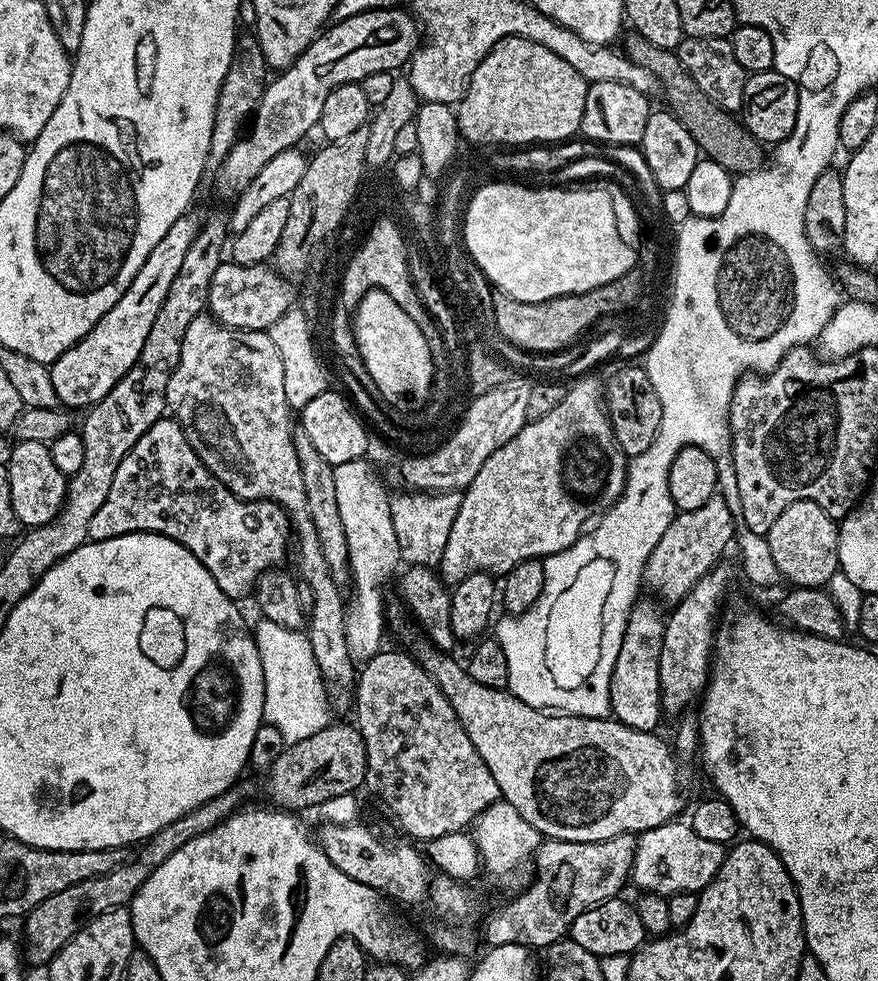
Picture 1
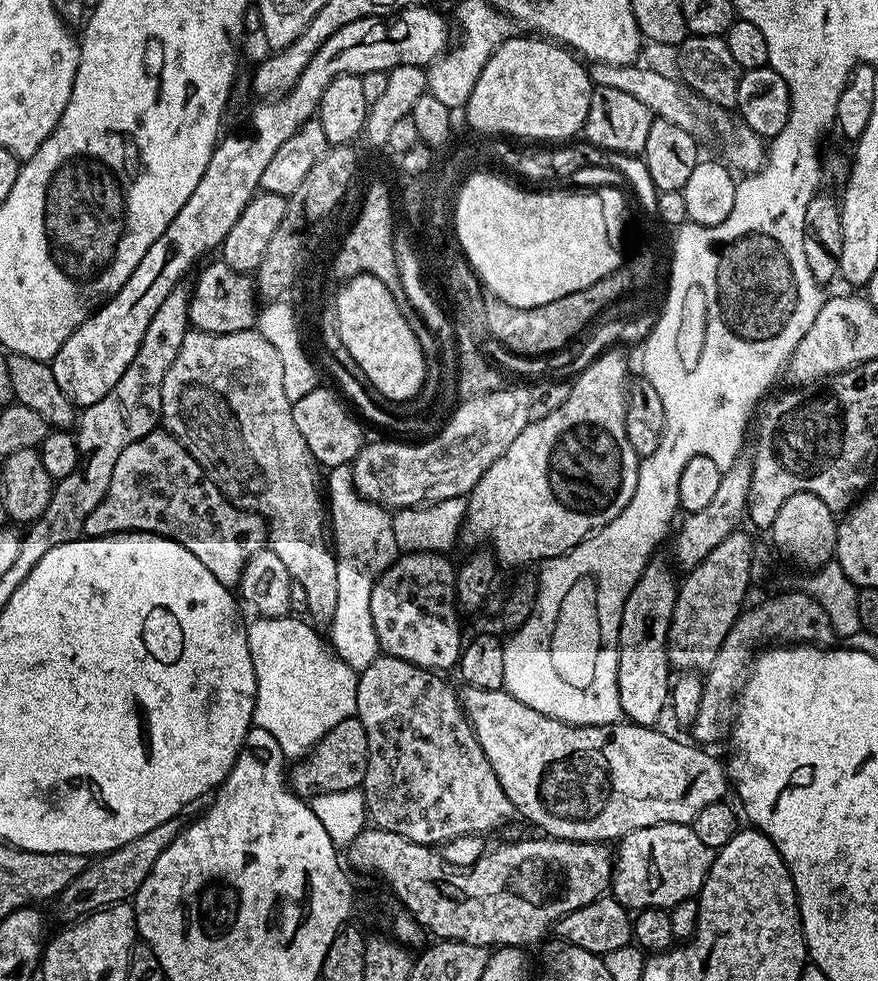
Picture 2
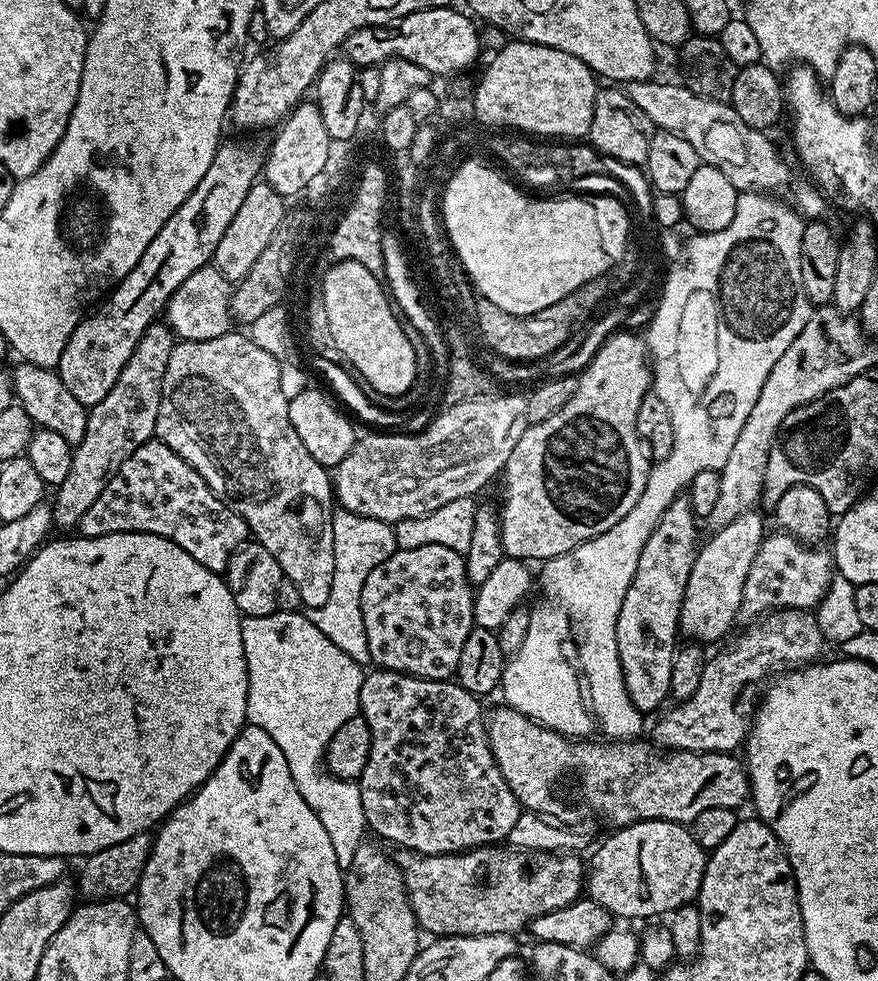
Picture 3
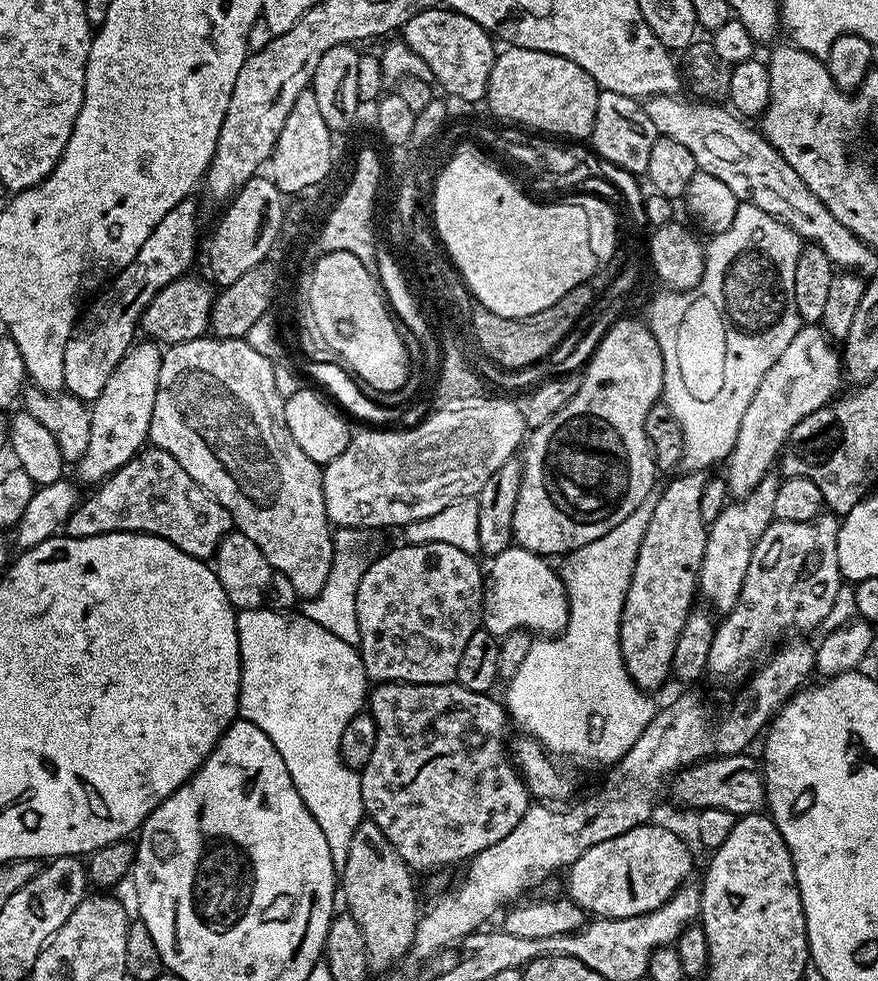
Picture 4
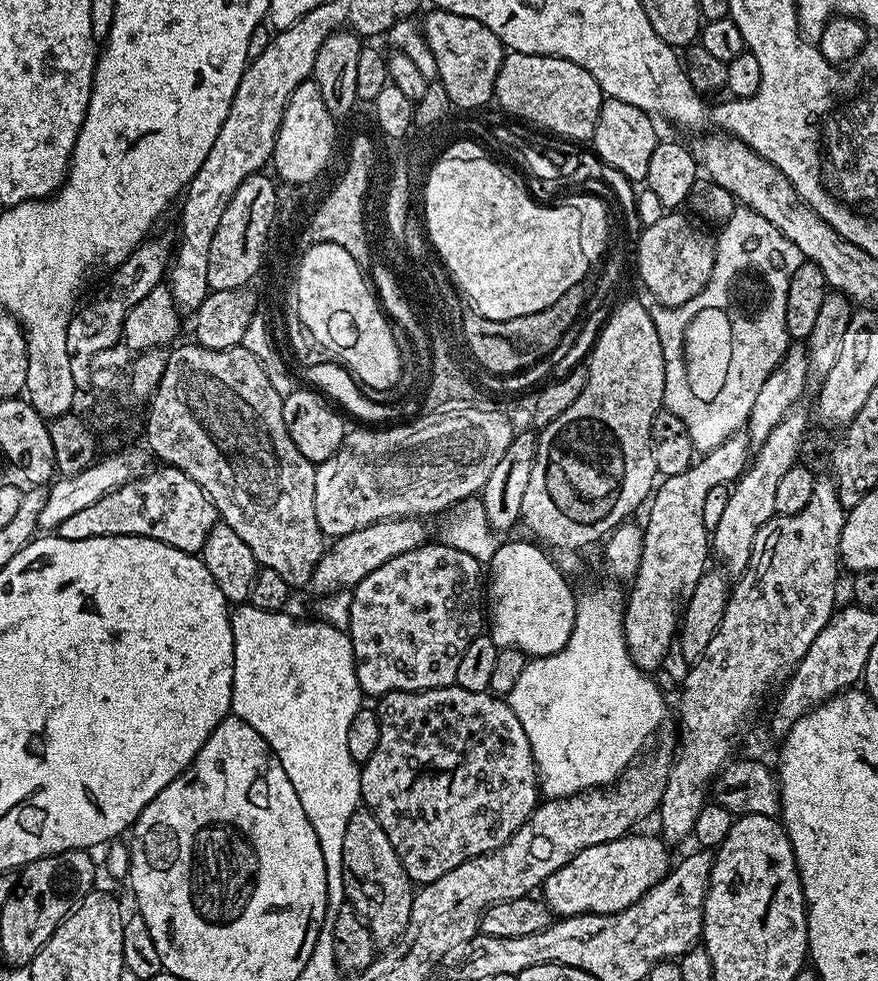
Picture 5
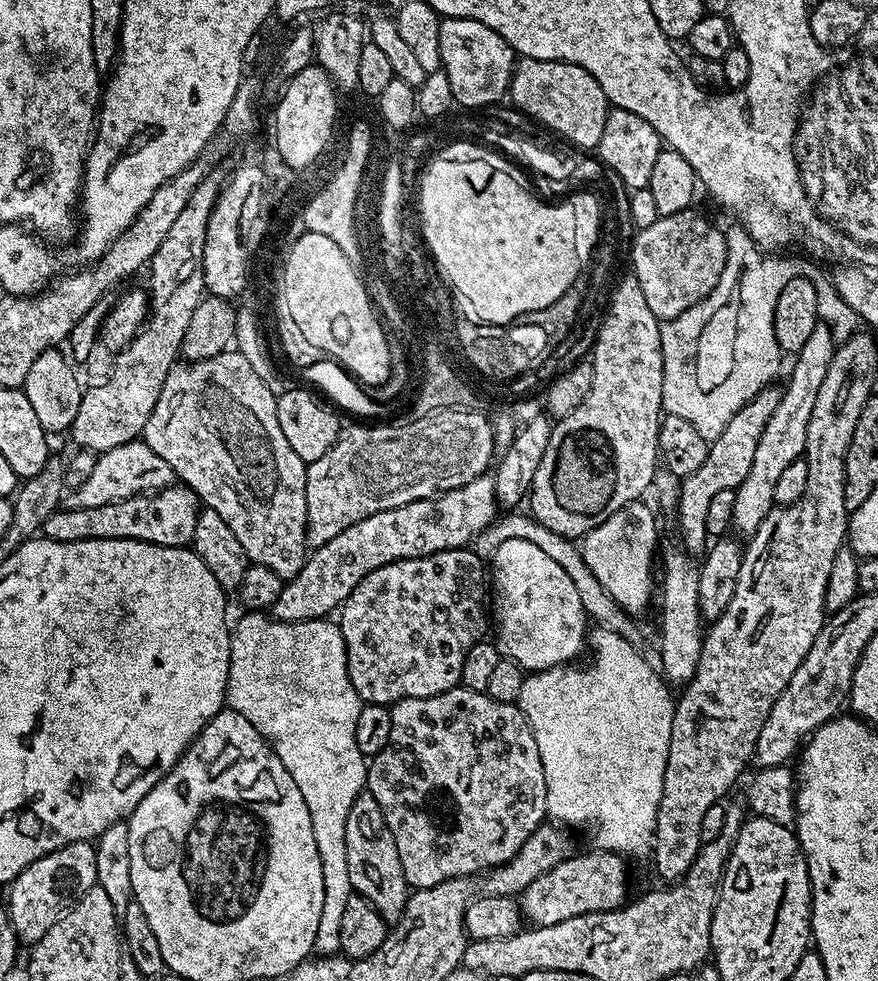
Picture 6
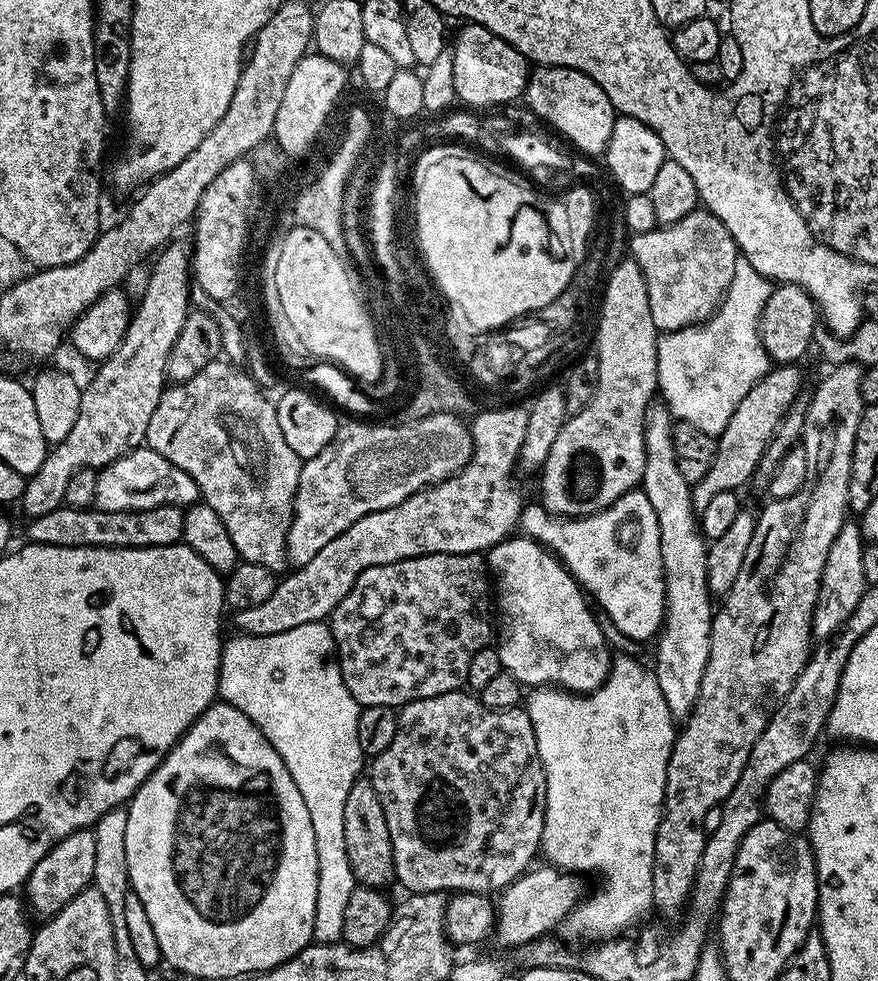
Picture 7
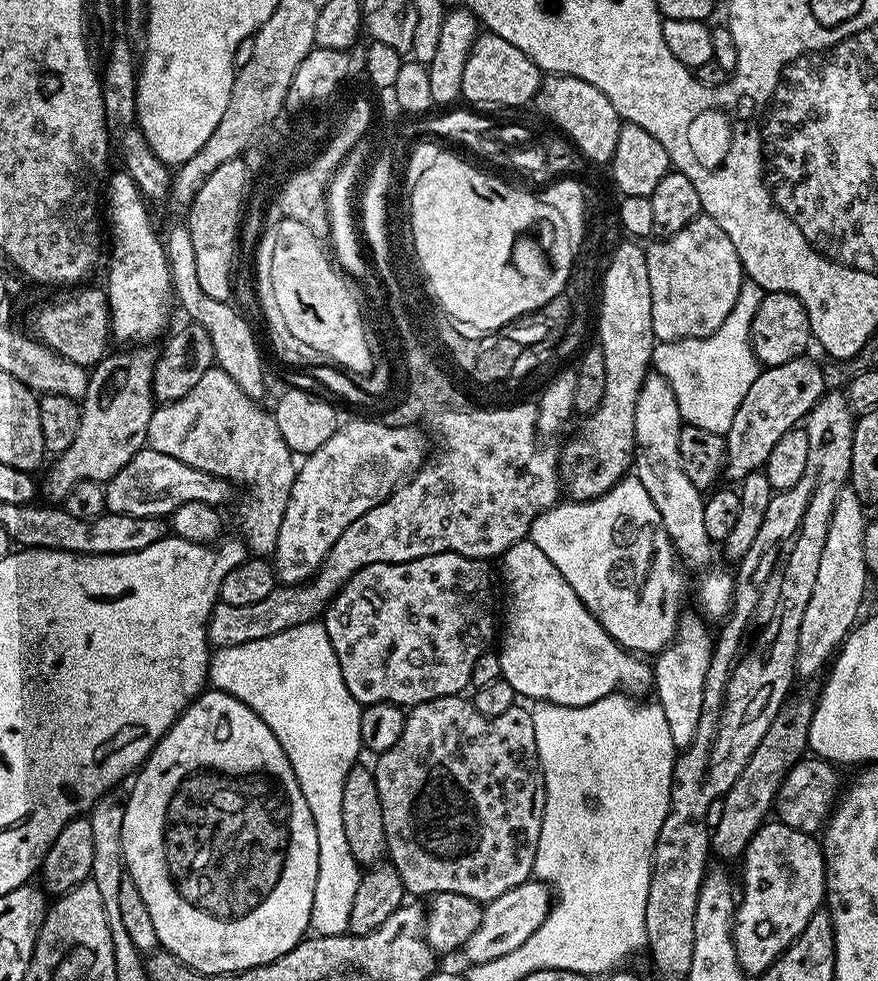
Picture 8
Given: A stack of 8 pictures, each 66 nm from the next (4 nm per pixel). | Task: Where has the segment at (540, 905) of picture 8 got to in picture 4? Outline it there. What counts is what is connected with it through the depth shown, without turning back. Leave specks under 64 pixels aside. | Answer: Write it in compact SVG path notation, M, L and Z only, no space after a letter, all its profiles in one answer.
M649 822L583 852L567 869L566 896L596 918L641 916L669 900L691 877L691 872L691 850L670 829Z

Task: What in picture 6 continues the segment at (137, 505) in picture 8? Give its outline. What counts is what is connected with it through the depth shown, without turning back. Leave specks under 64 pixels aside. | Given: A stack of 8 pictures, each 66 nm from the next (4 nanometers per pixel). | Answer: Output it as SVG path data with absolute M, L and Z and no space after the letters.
M137 438L122 446L114 446L114 450L99 453L94 462L94 474L90 474L82 486L67 493L66 504L71 509L106 506L131 496L143 496L149 492L159 492L162 488L170 488L176 479L176 472L170 462L158 458L158 454L154 454L154 450L150 450L143 439Z

